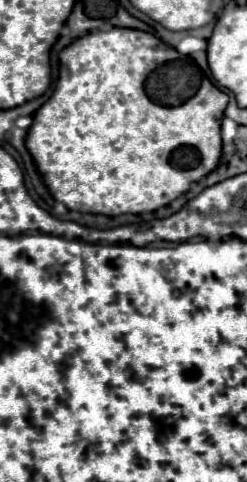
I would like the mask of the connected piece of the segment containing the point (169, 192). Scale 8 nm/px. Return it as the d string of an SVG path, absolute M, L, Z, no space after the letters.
M113 27L111 31L95 31L95 33L87 33L79 39L75 39L69 47L65 47L61 51L59 59L61 59L61 71L59 71L59 81L57 81L55 93L33 115L33 125L27 131L25 143L37 163L37 169L39 169L45 185L51 191L51 195L57 201L61 201L63 205L67 205L67 209L81 211L81 213L93 213L93 215L151 213L151 211L157 211L159 207L169 205L173 199L181 197L191 187L191 183L209 175L217 167L219 157L221 157L221 119L223 119L223 111L227 107L229 97L227 97L227 93L217 89L207 77L203 77L201 71L197 69L197 65L189 57L179 55L173 47L165 45L161 39L157 39L155 35L151 35L147 31Z

